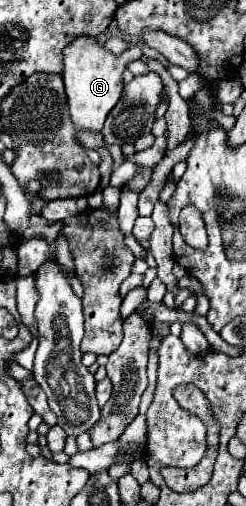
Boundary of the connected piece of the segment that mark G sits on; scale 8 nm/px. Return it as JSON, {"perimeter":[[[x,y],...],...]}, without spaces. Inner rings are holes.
{"perimeter":[[[82,35],[74,39],[66,49],[64,49],[64,85],[66,85],[66,95],[68,95],[68,109],[70,117],[76,123],[78,129],[86,131],[100,131],[104,125],[106,115],[110,109],[118,103],[122,95],[122,73],[128,67],[130,61],[140,59],[142,51],[138,47],[130,47],[122,55],[114,55],[104,49],[104,45],[88,35]]]}

